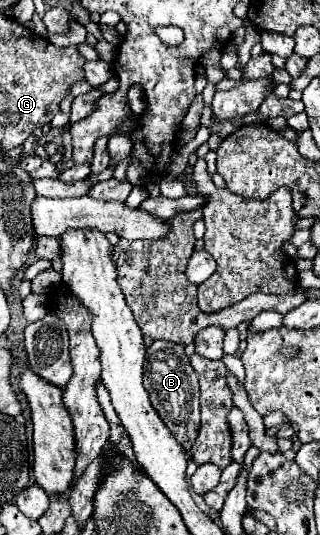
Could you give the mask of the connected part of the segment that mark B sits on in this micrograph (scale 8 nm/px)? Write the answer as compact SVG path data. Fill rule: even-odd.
M156 340L144 358L144 388L150 392L150 402L168 430L174 434L178 444L188 452L198 436L200 426L200 404L198 404L198 378L190 370L188 356L182 344Z

